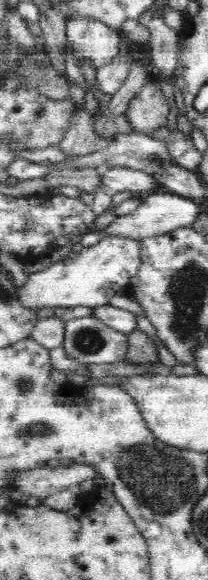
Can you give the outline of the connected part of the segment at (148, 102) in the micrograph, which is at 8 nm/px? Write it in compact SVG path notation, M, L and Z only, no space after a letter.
M153 79L132 97L125 115L134 132L154 136L156 131L162 131L164 125L168 124L170 112L166 96L156 87L156 80Z

